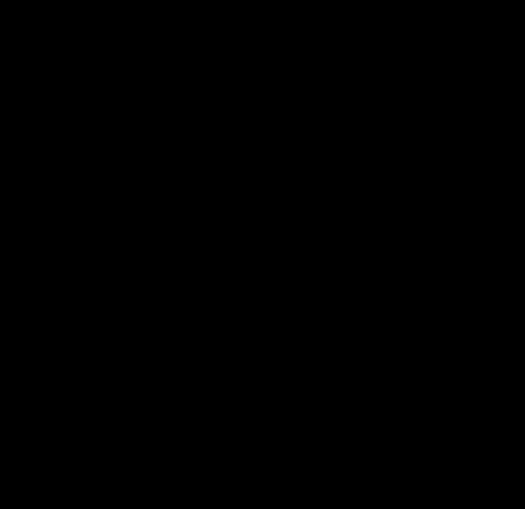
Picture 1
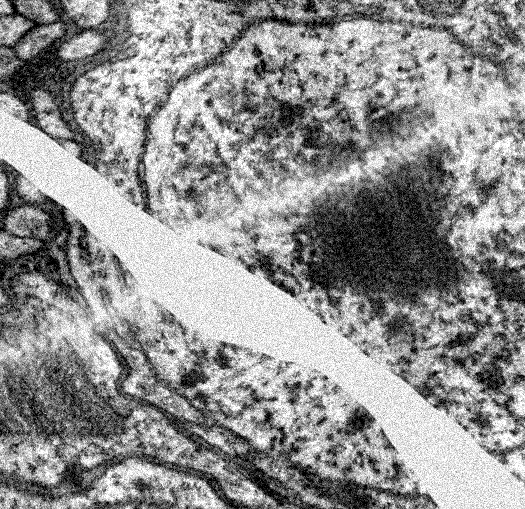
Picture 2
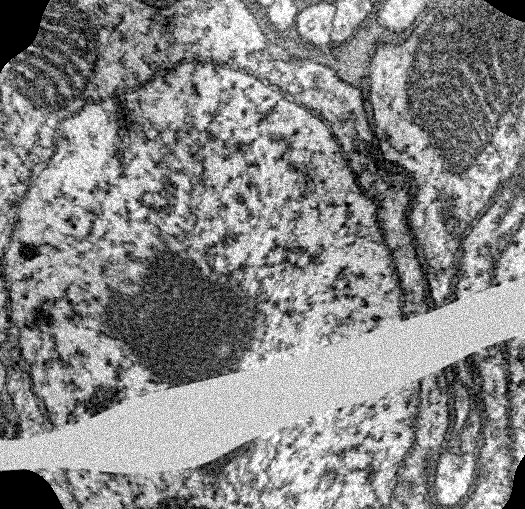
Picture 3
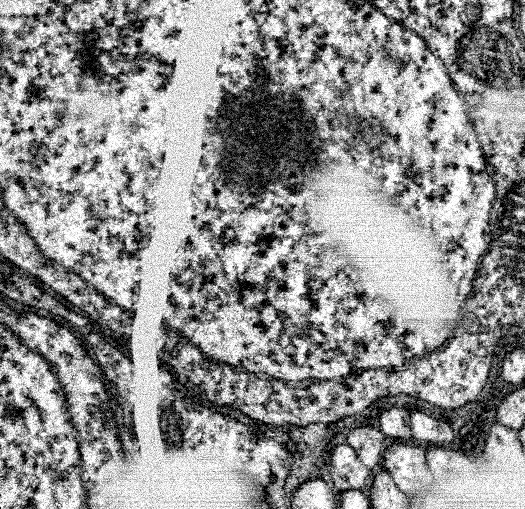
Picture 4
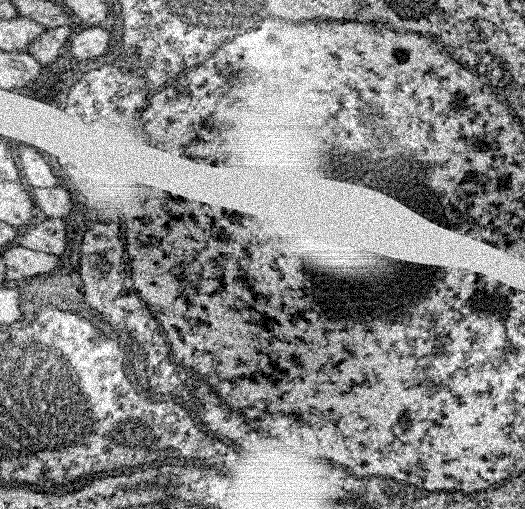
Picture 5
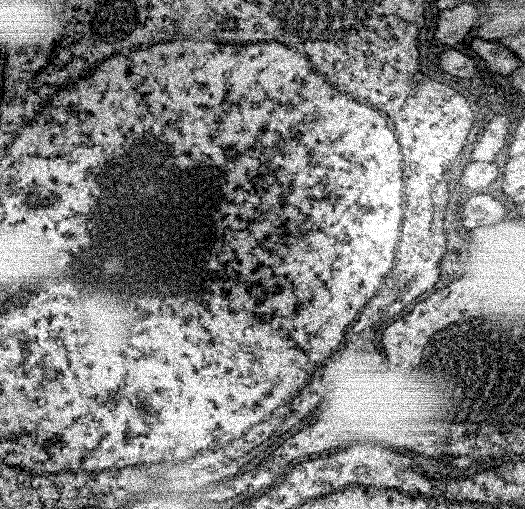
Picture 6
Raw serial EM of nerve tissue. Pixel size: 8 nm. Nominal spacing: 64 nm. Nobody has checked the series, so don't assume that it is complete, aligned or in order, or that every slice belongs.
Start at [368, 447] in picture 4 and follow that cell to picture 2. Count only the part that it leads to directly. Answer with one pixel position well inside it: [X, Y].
[29, 223]

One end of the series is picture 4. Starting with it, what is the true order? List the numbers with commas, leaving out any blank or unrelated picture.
4, 5, 3, 6, 2

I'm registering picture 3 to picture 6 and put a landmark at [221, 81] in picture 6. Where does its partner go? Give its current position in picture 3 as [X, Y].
[81, 187]

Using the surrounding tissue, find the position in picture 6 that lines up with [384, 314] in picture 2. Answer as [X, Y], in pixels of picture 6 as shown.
[142, 323]

